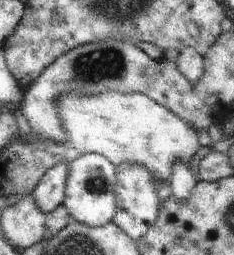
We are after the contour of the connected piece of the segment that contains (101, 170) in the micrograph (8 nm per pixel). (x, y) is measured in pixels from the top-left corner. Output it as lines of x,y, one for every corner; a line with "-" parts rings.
98,153
74,154
68,162
63,205
75,221
88,226
100,226
111,222
117,207
115,199
116,166

